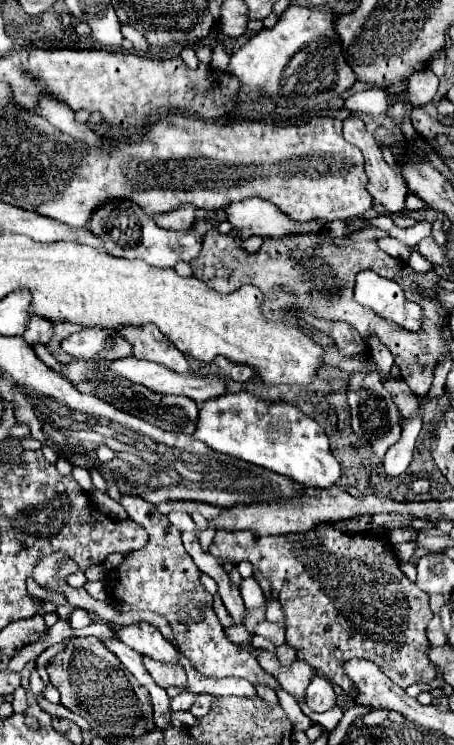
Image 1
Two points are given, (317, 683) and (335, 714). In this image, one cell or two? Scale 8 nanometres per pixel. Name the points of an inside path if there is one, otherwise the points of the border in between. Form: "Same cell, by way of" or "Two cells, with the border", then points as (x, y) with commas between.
Two cells, with the border (304, 697), (307, 700), (307, 706), (316, 713), (328, 712), (337, 705)

